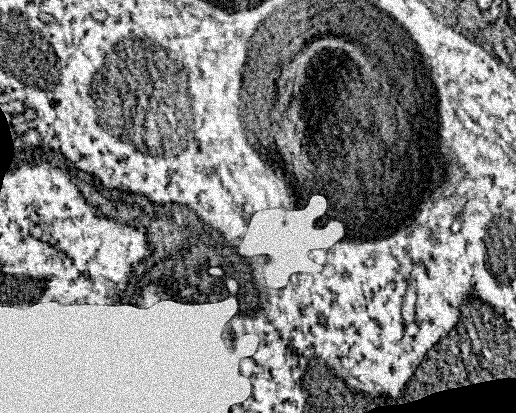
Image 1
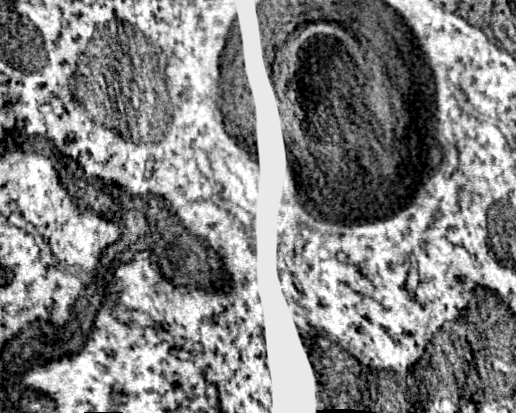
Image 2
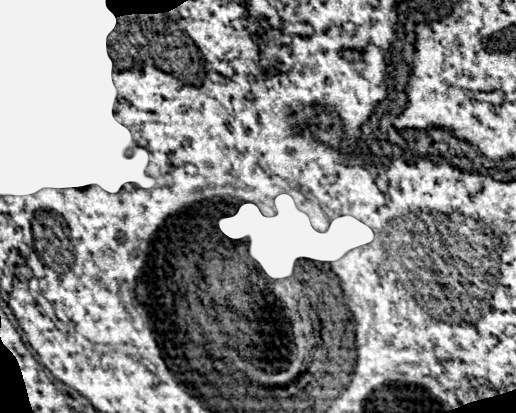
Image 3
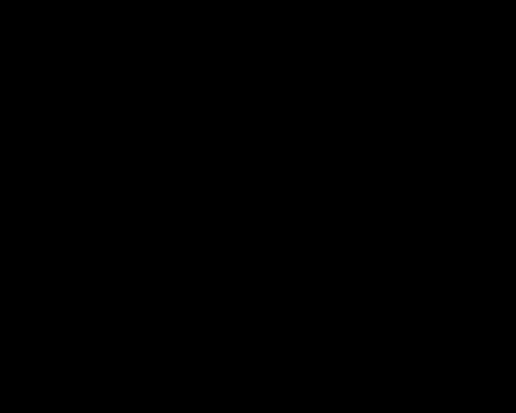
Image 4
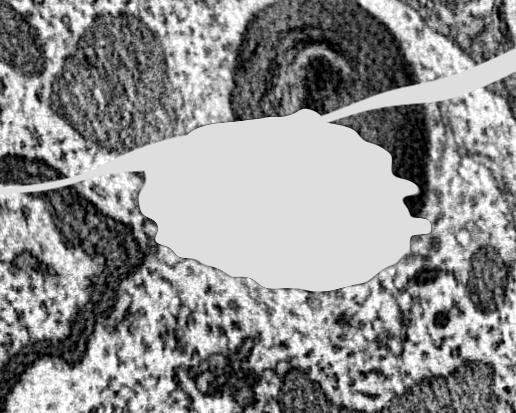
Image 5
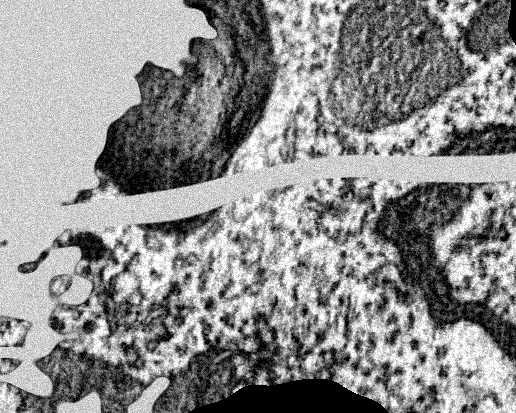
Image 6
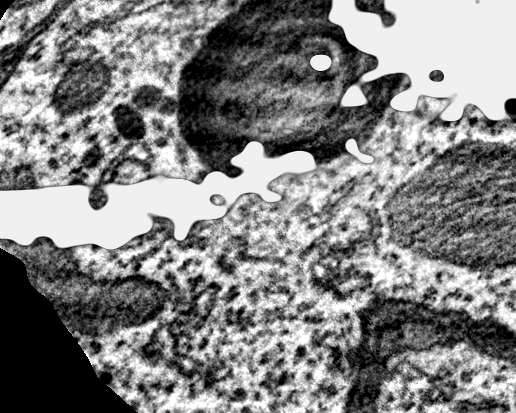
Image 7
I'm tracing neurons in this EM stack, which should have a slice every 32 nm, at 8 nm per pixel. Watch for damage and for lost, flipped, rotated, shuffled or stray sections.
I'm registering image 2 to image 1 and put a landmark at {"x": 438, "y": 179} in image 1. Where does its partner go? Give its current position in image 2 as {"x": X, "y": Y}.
{"x": 438, "y": 163}

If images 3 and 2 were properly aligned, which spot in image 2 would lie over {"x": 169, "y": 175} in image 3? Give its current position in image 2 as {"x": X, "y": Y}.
{"x": 366, "y": 257}

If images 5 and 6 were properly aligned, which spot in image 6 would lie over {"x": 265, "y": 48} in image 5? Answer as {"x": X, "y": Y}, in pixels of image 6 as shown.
{"x": 240, "y": 15}

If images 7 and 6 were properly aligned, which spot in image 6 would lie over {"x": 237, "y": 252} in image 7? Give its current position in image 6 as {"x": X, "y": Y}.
{"x": 255, "y": 274}

